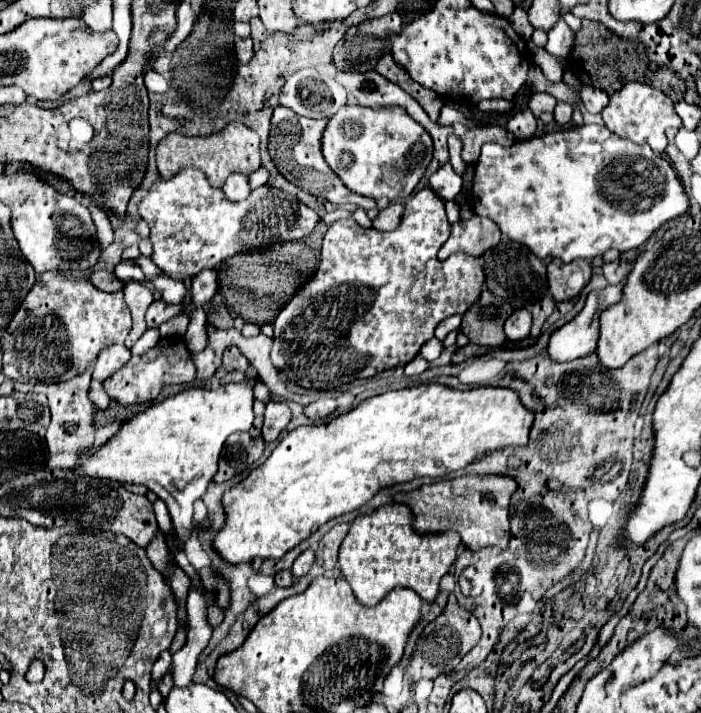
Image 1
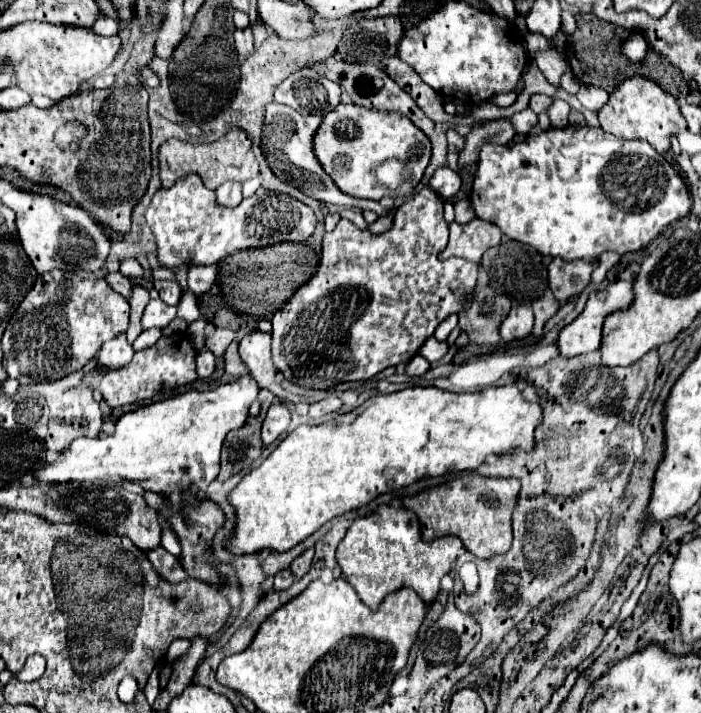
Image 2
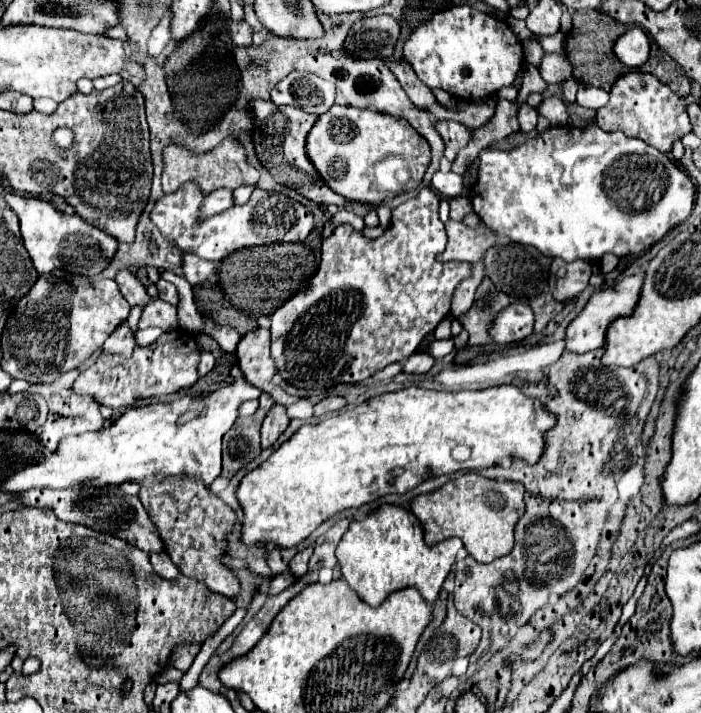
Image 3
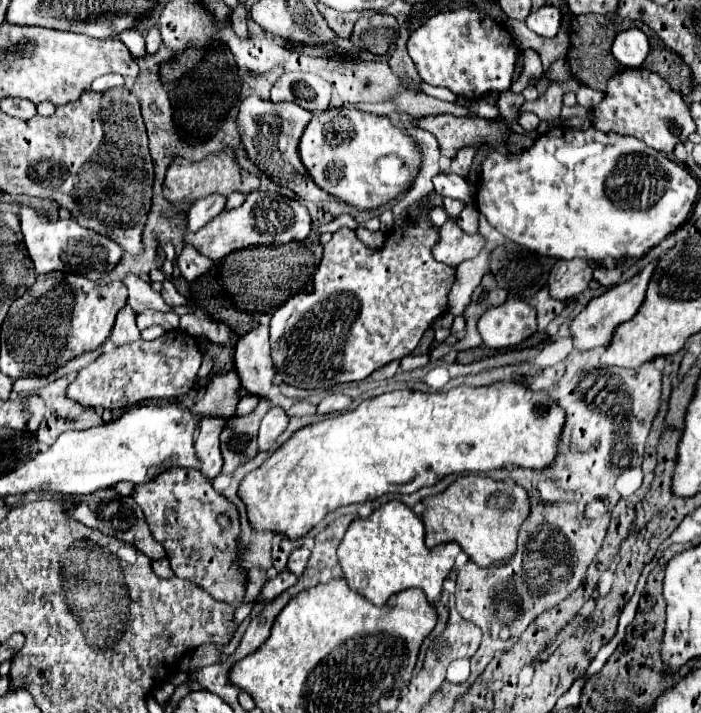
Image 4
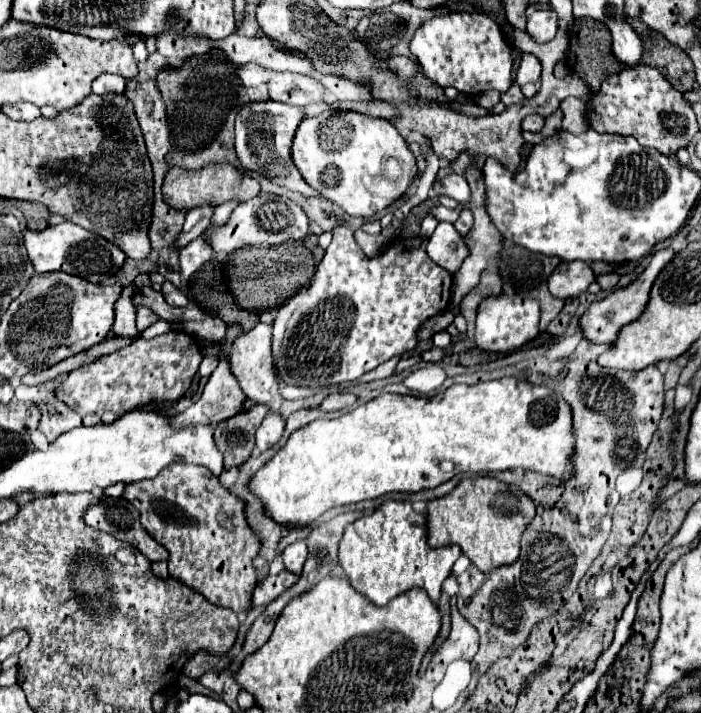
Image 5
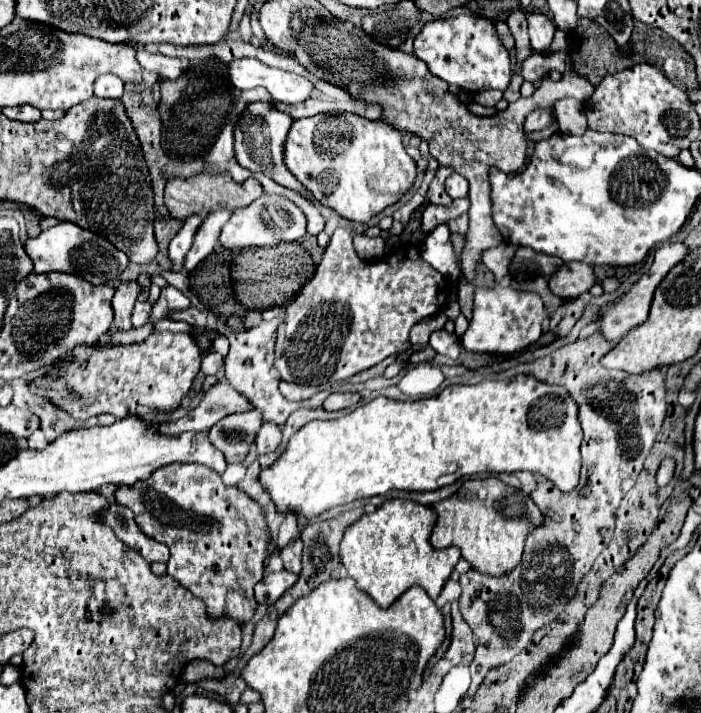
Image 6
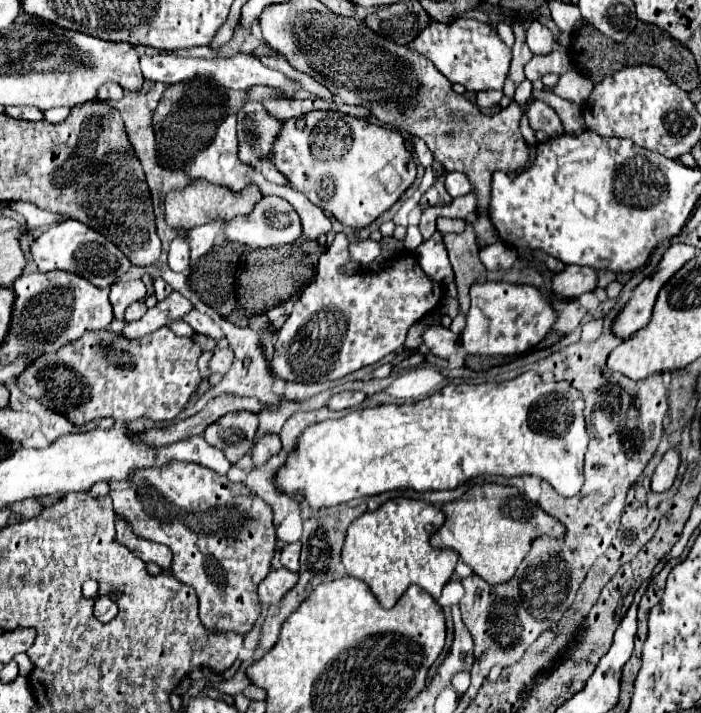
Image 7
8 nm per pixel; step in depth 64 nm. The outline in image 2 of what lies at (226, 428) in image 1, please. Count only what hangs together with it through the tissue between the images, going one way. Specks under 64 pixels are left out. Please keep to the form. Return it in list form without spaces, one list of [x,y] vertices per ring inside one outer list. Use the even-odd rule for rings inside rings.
[[[242,376],[232,384],[222,384],[206,392],[184,392],[180,396],[160,400],[128,412],[118,418],[114,430],[102,438],[76,438],[60,454],[60,458],[32,474],[38,484],[66,482],[116,482],[124,480],[140,484],[144,490],[166,492],[174,504],[186,500],[190,504],[192,490],[206,492],[208,484],[220,472],[220,448],[226,434],[240,428],[248,420],[248,408],[258,398],[258,384],[250,376]]]

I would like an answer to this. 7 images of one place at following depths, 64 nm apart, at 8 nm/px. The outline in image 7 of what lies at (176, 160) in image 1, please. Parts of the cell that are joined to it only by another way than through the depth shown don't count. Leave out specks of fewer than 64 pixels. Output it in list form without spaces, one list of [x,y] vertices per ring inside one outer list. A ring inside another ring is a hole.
[[[196,180],[196,182],[190,182],[182,192],[168,194],[166,204],[164,204],[164,220],[174,230],[188,230],[194,226],[208,224],[212,220],[220,220],[220,222],[228,224],[236,216],[248,216],[254,210],[256,202],[260,202],[260,200],[262,200],[262,194],[256,186],[248,186],[246,190],[234,194],[228,188],[208,184],[206,180]]]

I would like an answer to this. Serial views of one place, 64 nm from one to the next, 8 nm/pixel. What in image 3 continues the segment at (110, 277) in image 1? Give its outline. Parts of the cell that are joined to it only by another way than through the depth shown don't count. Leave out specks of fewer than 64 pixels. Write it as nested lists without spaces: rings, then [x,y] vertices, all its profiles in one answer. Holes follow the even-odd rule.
[[[122,270],[122,272],[116,276],[116,282],[118,282],[118,286],[122,288],[122,292],[124,292],[124,296],[126,296],[126,300],[128,300],[130,306],[140,306],[140,308],[144,308],[144,306],[152,300],[152,298],[148,296],[148,292],[146,292],[146,286],[144,286],[132,272]]]

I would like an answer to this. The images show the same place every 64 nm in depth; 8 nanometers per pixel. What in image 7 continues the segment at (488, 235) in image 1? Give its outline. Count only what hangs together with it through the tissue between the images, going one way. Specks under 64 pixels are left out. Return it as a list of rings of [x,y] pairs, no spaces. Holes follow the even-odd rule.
[[[436,232],[432,238],[424,240],[416,248],[416,260],[432,282],[438,282],[438,284],[454,282],[454,272],[450,268],[450,260],[448,260],[446,246],[442,242],[442,234]]]

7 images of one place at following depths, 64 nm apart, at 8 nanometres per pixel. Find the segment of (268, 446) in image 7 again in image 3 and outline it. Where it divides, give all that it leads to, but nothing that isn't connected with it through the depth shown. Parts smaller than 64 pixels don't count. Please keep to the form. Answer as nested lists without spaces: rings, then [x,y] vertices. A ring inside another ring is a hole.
[[[274,404],[262,422],[262,448],[272,446],[276,438],[286,430],[288,422],[290,418],[286,414],[286,408],[280,404]]]

